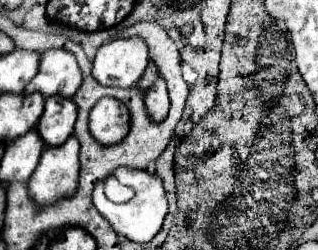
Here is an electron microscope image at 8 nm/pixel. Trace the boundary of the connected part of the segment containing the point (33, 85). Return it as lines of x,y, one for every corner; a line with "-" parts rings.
60,47
60,49
44,51
40,71
34,79
30,79
24,93
42,91
44,97
58,93
72,97
80,85
82,85
82,71
76,63
74,53

